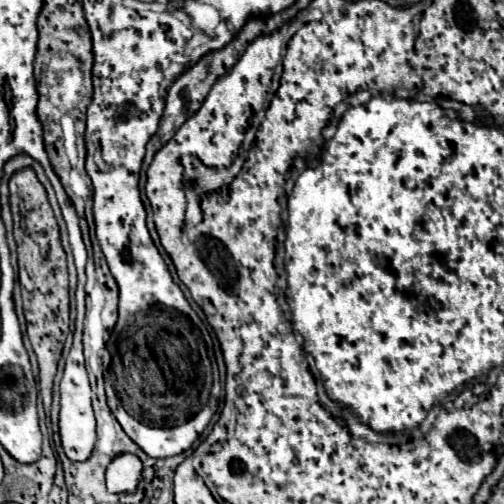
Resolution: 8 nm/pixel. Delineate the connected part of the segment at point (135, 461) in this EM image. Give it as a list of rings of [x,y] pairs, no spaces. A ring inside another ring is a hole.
[[[120,454],[112,460],[106,472],[110,492],[135,492],[142,479],[142,462],[134,454]]]

